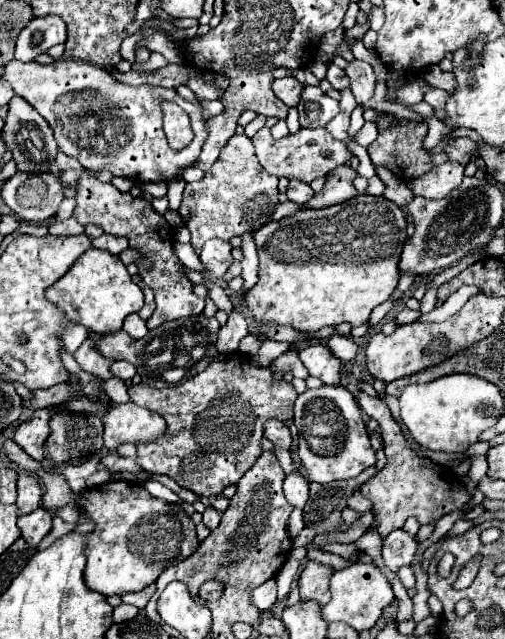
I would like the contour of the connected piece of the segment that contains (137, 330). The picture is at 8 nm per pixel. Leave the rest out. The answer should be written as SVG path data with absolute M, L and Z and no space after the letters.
M133 313L133 315L129 315L127 319L125 319L125 323L123 323L123 331L127 331L133 339L141 339L141 337L145 337L147 335L147 327L145 327L145 321L137 315L137 313Z

